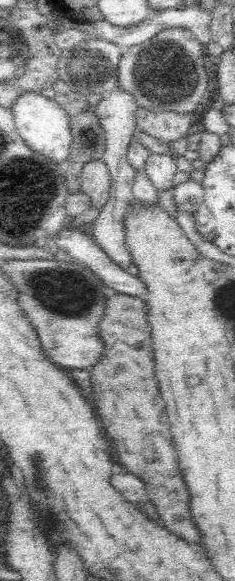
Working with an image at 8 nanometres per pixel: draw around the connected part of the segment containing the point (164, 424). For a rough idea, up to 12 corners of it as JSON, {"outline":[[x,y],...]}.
{"outline":[[109,293],[97,415],[162,526],[201,545],[144,298]]}

